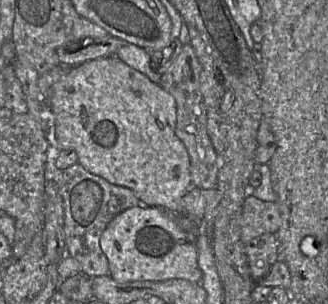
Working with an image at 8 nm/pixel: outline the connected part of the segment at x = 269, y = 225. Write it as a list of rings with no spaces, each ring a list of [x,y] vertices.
[[[253,195],[245,198],[241,225],[244,245],[263,234],[276,234],[280,226],[281,214],[277,202],[263,201]]]

